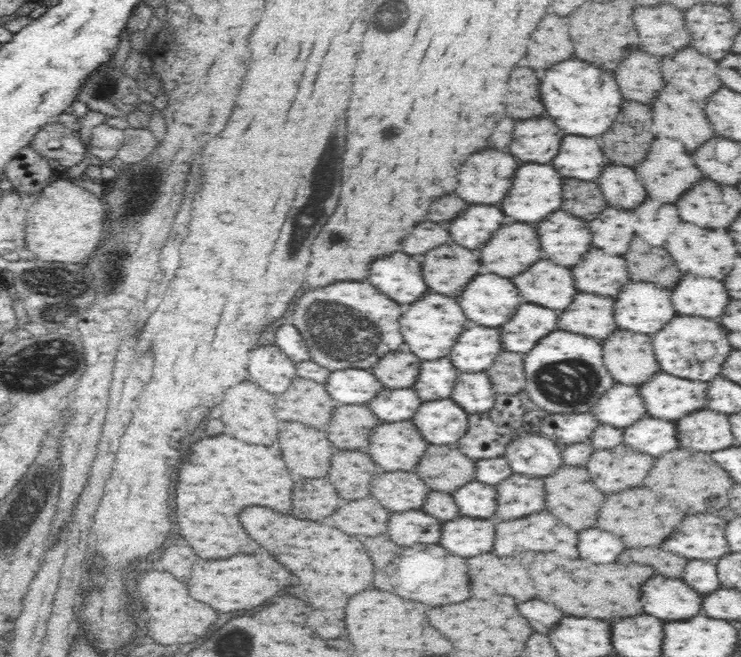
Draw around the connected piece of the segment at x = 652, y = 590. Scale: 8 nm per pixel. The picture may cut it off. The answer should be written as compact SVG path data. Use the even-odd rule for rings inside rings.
M656 576L656 578L650 578L642 586L642 604L644 604L646 614L652 614L652 616L656 616L660 620L688 620L688 618L694 618L694 616L700 614L702 596L698 592L694 592L682 580Z

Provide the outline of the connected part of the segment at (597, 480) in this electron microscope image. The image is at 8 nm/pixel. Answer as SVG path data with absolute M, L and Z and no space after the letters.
M620 444L616 448L595 450L586 464L592 482L604 492L620 492L642 486L654 458Z

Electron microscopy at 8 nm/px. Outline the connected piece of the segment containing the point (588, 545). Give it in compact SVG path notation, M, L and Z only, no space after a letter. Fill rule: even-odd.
M590 528L578 532L578 552L580 558L592 560L594 564L608 564L614 562L624 552L624 544L614 534Z

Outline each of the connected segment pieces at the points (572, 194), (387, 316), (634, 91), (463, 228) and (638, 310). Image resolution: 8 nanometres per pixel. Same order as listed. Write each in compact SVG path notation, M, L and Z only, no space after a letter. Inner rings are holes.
M564 178L562 210L583 216L586 221L590 221L598 218L606 207L606 200L594 182L578 182Z
M336 282L302 296L298 308L292 312L292 322L305 338L310 360L336 371L348 367L371 368L382 355L405 348L398 324L400 316L400 303L382 294L372 284Z
M646 52L630 54L616 70L616 82L626 100L650 104L662 88L660 58Z
M470 206L450 224L452 240L464 248L476 250L482 248L490 236L504 224L504 212L496 206Z
M650 282L626 284L614 304L616 324L638 334L658 332L676 316L670 296L672 290L658 288Z

